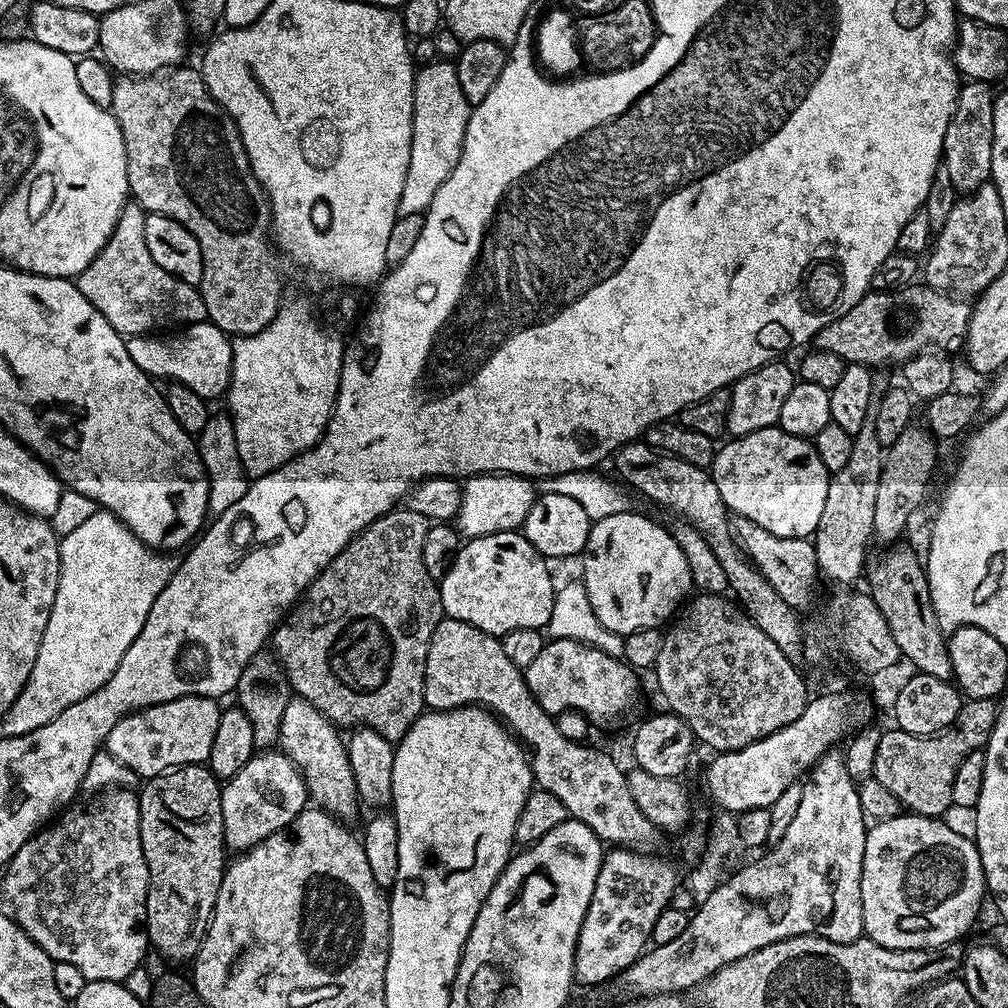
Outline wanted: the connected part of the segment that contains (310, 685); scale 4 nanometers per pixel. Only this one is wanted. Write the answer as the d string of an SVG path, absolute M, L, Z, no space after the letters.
M403 506L378 517L370 526L360 531L344 549L328 563L328 567L316 575L315 580L308 585L302 599L285 615L282 623L270 637L274 655L284 666L288 679L288 687L299 699L310 702L324 715L327 720L341 729L355 729L357 726L373 728L382 734L382 738L398 742L411 730L412 724L425 711L424 675L426 674L426 654L430 646L430 638L444 616L444 607L440 597L440 585L437 580L426 574L426 562L422 562L422 542L426 538L430 521L422 514L414 514Z

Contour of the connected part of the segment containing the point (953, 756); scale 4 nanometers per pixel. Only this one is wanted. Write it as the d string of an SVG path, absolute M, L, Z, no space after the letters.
M965 699L960 705L958 718L954 718L952 725L932 736L919 736L899 730L882 731L874 779L882 782L882 786L886 786L886 790L890 790L890 794L894 794L894 798L909 813L943 817L943 812L953 807L954 774L958 774L958 766L962 766L967 756L981 751L987 745L994 730L997 711L996 700Z

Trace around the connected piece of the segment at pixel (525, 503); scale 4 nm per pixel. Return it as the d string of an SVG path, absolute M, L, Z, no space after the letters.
M511 474L469 476L463 481L460 489L462 506L454 521L455 527L464 538L523 529L526 514L530 514L530 506L534 506L537 495L537 485L526 476Z

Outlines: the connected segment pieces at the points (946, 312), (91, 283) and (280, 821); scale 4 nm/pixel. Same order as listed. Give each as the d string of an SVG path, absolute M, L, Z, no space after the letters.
M920 282L896 291L870 290L857 304L850 306L842 318L834 318L834 322L822 326L810 344L815 351L830 350L830 354L838 354L845 364L869 366L902 366L933 346L949 353L959 353L968 338L972 307L967 299L957 298L938 288L929 288Z
M125 204L106 246L102 246L94 262L90 262L78 277L80 292L125 338L157 330L179 330L208 320L206 302L202 302L199 287L174 278L174 274L166 274L166 270L150 258L150 250L146 247L145 215L139 204Z
M264 750L254 754L242 770L221 787L222 820L224 822L224 842L229 849L247 850L261 844L267 836L275 836L284 831L303 813L310 797L304 784L304 775L296 769L296 763L279 750Z

